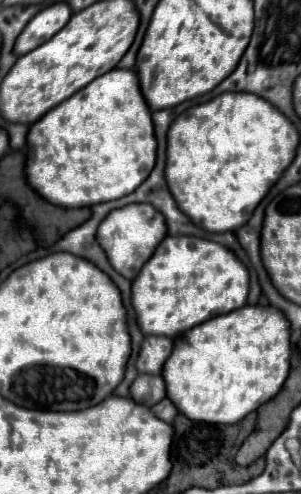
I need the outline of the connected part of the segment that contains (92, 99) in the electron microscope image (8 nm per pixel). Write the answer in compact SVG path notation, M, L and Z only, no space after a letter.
M114 68L52 108L28 134L30 186L66 208L94 206L136 190L156 166L158 140L136 70Z

